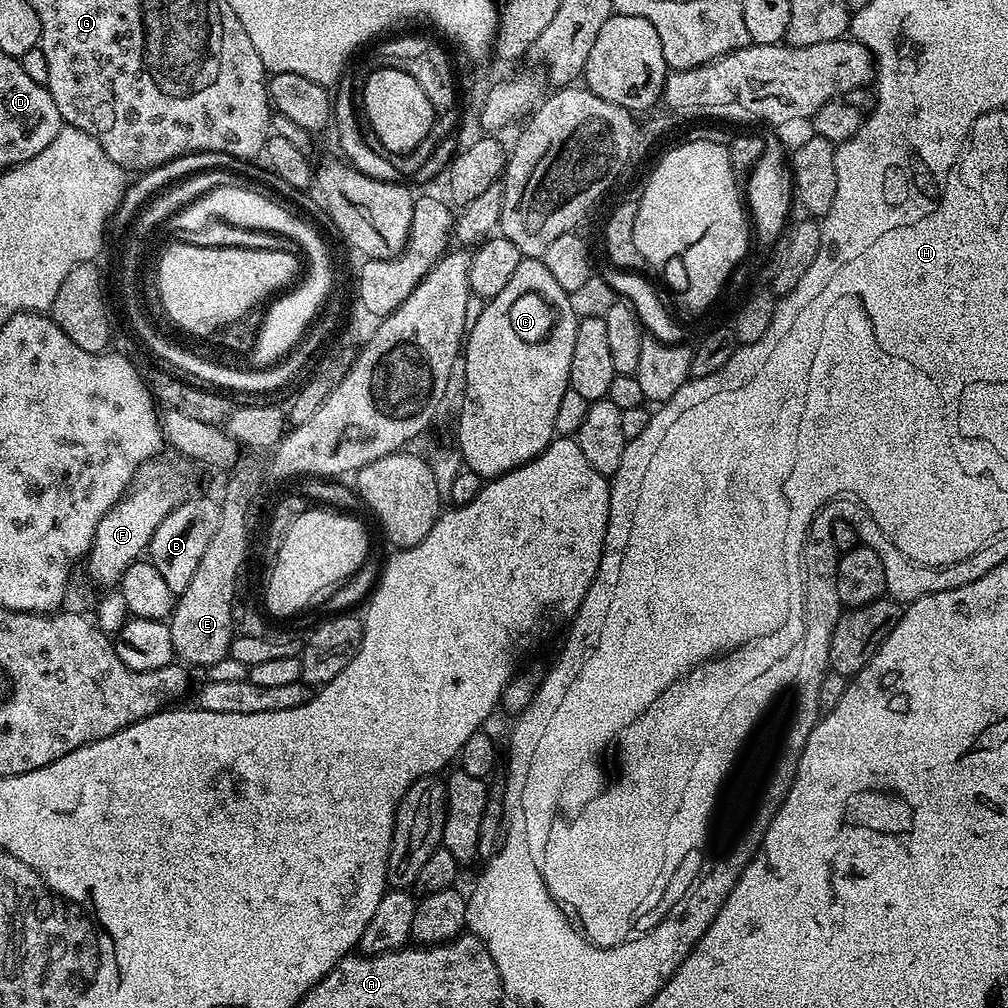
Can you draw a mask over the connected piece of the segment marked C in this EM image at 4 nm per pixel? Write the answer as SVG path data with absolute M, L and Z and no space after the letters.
M524 258L521 259L518 270L514 270L514 275L510 282L506 282L506 287L496 295L493 300L487 301L478 314L478 318L467 329L466 339L462 345L462 372L464 368L464 401L460 404L460 425L456 428L455 443L460 449L463 463L467 471L476 472L485 478L495 478L505 476L510 470L530 462L535 456L542 455L549 444L556 436L556 427L554 426L554 417L558 414L558 405L562 402L562 394L570 387L568 379L570 378L570 357L574 355L574 334L578 317L576 311L572 309L572 297L569 292L562 290L558 286L558 281L554 279L550 270L546 270L543 259Z

